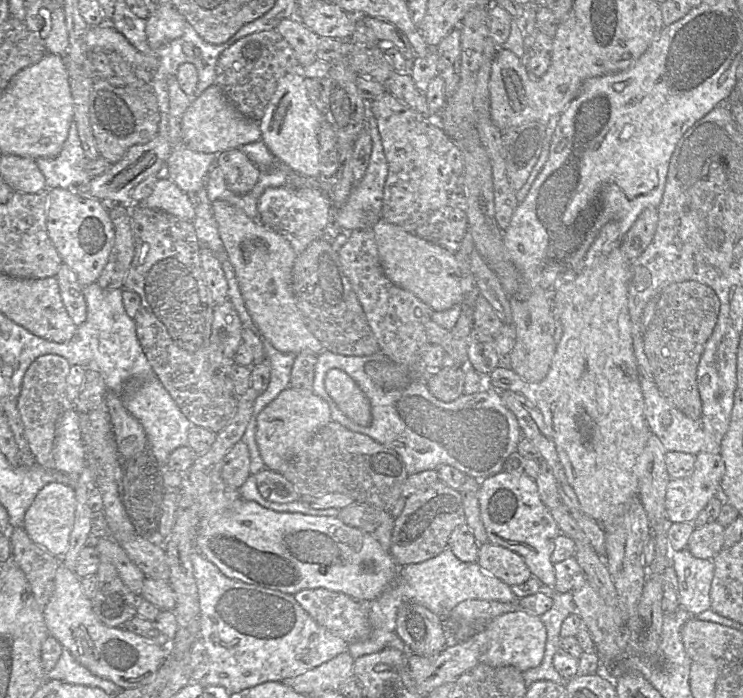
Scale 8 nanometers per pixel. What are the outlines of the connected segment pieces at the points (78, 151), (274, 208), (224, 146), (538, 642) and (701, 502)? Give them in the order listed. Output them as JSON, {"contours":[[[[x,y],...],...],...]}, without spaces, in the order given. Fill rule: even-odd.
{"contours":[[[[73,120],[61,152],[53,158],[38,158],[36,163],[46,179],[47,188],[76,190],[77,186],[93,178],[85,171],[88,160]]],[[[268,188],[258,199],[258,212],[261,223],[285,237],[296,255],[300,255],[314,240],[322,238],[325,229],[334,223],[330,200],[313,188]]],[[[213,84],[206,88],[185,111],[181,122],[181,139],[193,151],[220,154],[261,140],[259,122],[242,113],[229,101],[222,87]]],[[[525,610],[509,612],[487,622],[483,629],[487,630],[489,642],[486,651],[480,657],[480,662],[493,667],[514,666],[522,673],[541,664],[547,631],[539,616]]],[[[699,453],[695,456],[694,470],[686,478],[670,479],[667,485],[665,506],[669,523],[695,520],[707,503],[720,495],[720,484],[725,473],[725,463],[720,453]]]]}

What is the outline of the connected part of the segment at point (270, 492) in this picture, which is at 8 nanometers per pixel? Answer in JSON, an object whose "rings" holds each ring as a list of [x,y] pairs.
{"rings":[[[265,469],[254,476],[257,488],[266,500],[280,504],[299,501],[301,495],[281,473]]]}

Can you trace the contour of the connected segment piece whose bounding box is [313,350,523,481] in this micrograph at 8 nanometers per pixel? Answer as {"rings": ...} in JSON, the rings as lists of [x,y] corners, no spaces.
{"rings":[[[322,350],[318,354],[315,365],[315,375],[313,382],[313,393],[328,401],[333,401],[325,389],[324,380],[327,372],[332,368],[338,368],[346,372],[364,392],[370,401],[372,423],[374,429],[382,433],[386,432],[389,440],[393,441],[393,450],[399,449],[399,454],[406,466],[408,475],[423,472],[425,470],[437,470],[442,465],[451,465],[466,476],[484,480],[503,471],[504,464],[508,457],[517,451],[518,444],[523,437],[519,422],[512,411],[504,404],[501,394],[495,388],[487,391],[479,391],[473,394],[462,394],[459,398],[451,402],[444,402],[434,397],[429,391],[423,379],[414,379],[407,387],[386,391],[376,385],[365,373],[364,366],[370,361],[390,360],[382,352],[377,352],[369,356],[346,356],[335,354],[329,350]]]}

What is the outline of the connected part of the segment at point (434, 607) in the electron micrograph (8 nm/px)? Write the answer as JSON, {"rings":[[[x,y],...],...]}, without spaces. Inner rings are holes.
{"rings":[[[447,547],[439,555],[422,563],[409,564],[400,568],[401,581],[405,582],[407,602],[415,601],[441,618],[449,618],[450,612],[466,600],[489,600],[518,603],[519,598],[510,586],[498,579],[478,562],[466,563],[458,559]]]}

